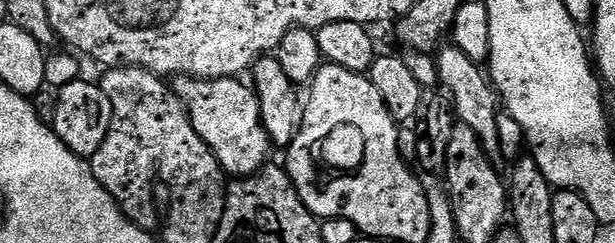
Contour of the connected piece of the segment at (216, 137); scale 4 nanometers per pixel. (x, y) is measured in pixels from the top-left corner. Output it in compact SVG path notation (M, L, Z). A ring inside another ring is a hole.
M177 76L172 90L181 99L193 129L217 157L223 172L234 179L249 178L258 174L267 164L272 144L263 129L257 95L239 78L196 79Z

